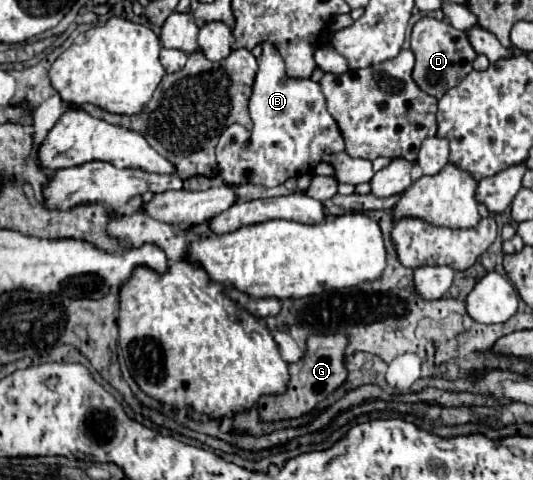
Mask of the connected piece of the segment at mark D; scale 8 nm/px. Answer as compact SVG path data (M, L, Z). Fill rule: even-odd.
M423 16L417 20L411 32L411 50L415 54L415 68L413 68L413 80L415 84L427 92L429 96L435 96L437 100L455 84L459 84L473 68L473 60L477 52L471 48L471 42L467 40L467 34L453 28L451 24L445 24L441 20Z

